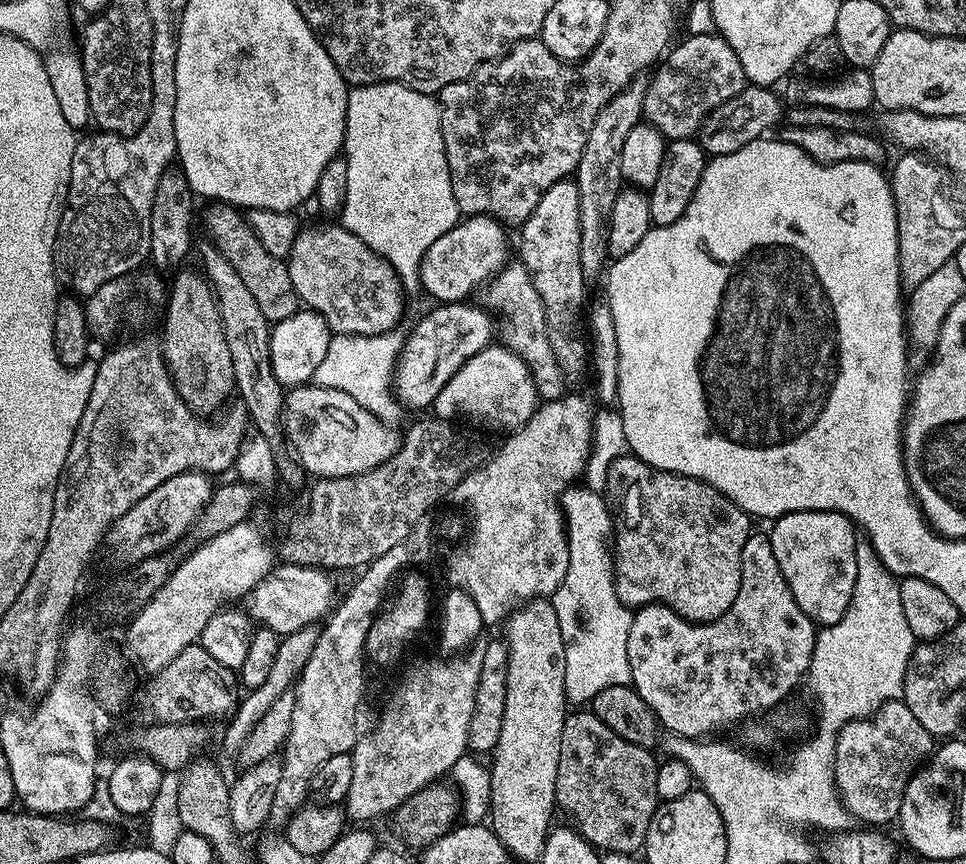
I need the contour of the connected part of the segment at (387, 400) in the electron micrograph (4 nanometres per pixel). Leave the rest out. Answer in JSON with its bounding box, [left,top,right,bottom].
[315,330,405,422]

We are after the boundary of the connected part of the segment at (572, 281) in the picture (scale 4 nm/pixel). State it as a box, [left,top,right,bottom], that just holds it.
[518,179,590,381]

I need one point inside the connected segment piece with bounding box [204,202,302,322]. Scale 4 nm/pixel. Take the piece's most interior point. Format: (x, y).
(266, 276)

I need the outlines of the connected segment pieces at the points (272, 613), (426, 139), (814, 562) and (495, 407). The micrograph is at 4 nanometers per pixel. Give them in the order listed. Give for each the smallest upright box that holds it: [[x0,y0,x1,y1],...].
[[246,562,337,638],[338,80,462,294],[770,512,858,626],[431,346,538,428]]

